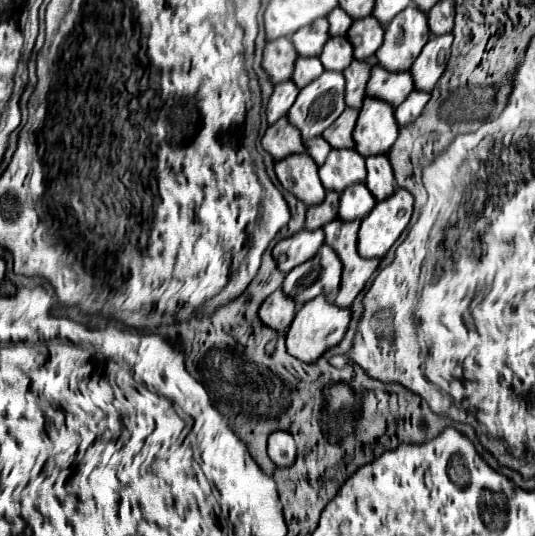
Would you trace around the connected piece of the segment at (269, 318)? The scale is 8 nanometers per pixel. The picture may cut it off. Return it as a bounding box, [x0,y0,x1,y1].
[258,290,296,332]

